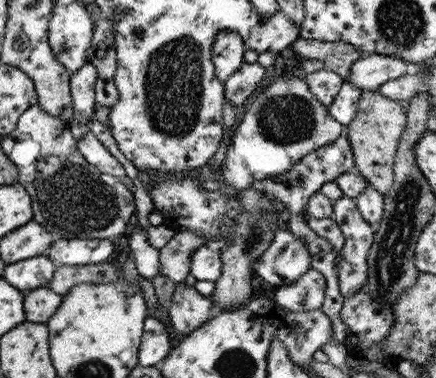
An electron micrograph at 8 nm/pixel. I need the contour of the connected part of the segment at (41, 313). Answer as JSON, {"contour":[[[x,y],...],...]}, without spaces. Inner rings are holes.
{"contour":[[[45,287],[26,292],[24,296],[24,312],[27,322],[47,323],[51,315],[61,305],[61,295]]]}

